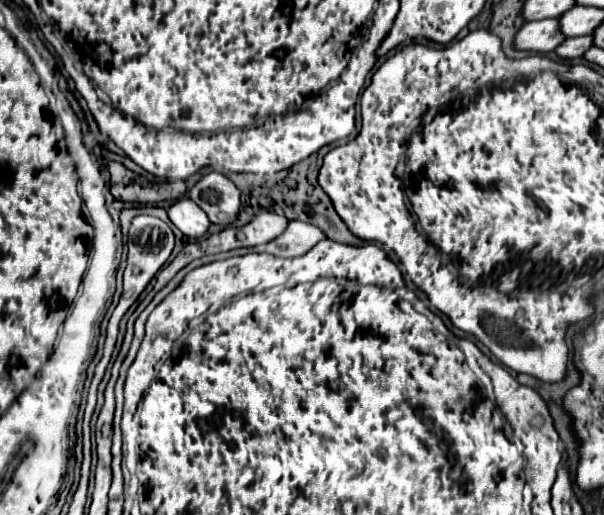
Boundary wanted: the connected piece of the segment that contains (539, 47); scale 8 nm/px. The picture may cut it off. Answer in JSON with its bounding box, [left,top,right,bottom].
[516,18,564,54]

